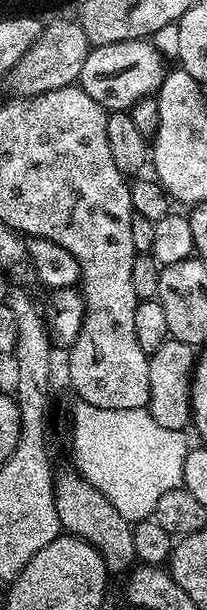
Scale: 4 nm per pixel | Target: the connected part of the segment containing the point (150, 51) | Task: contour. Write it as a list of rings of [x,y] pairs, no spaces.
[[[142,39],[92,46],[83,62],[83,71],[79,78],[81,89],[87,91],[87,95],[91,95],[91,99],[95,99],[95,103],[102,105],[106,111],[127,111],[139,99],[154,96],[165,79],[167,66],[165,67],[165,61],[153,43],[152,40]]]

